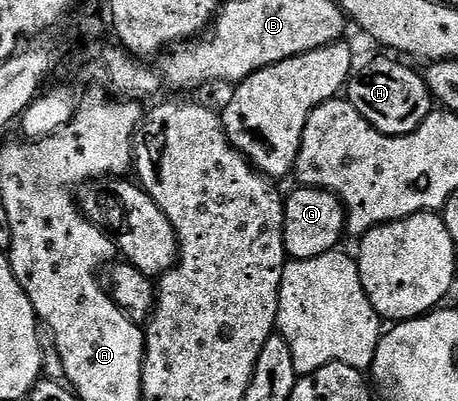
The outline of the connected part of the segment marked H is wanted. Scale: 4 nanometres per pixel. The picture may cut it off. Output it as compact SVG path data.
M386 57L370 61L361 69L362 66L348 82L348 100L376 131L389 137L403 137L416 131L435 108L436 102L421 72Z

